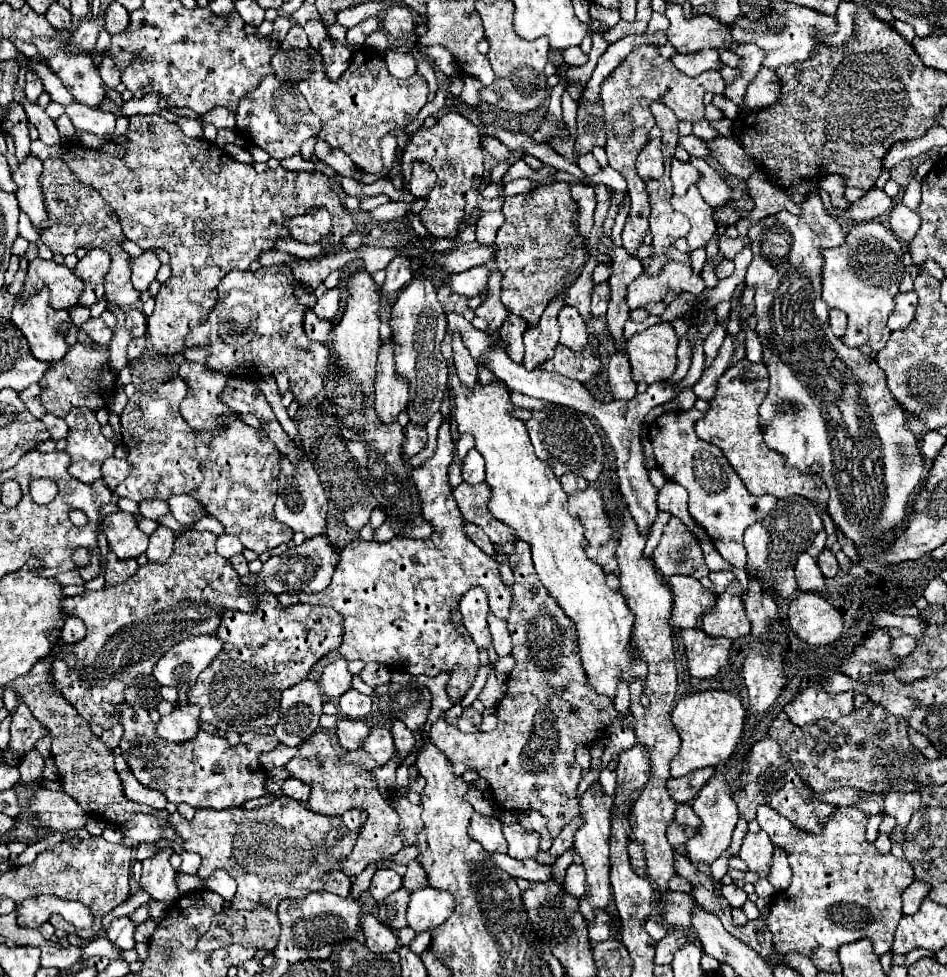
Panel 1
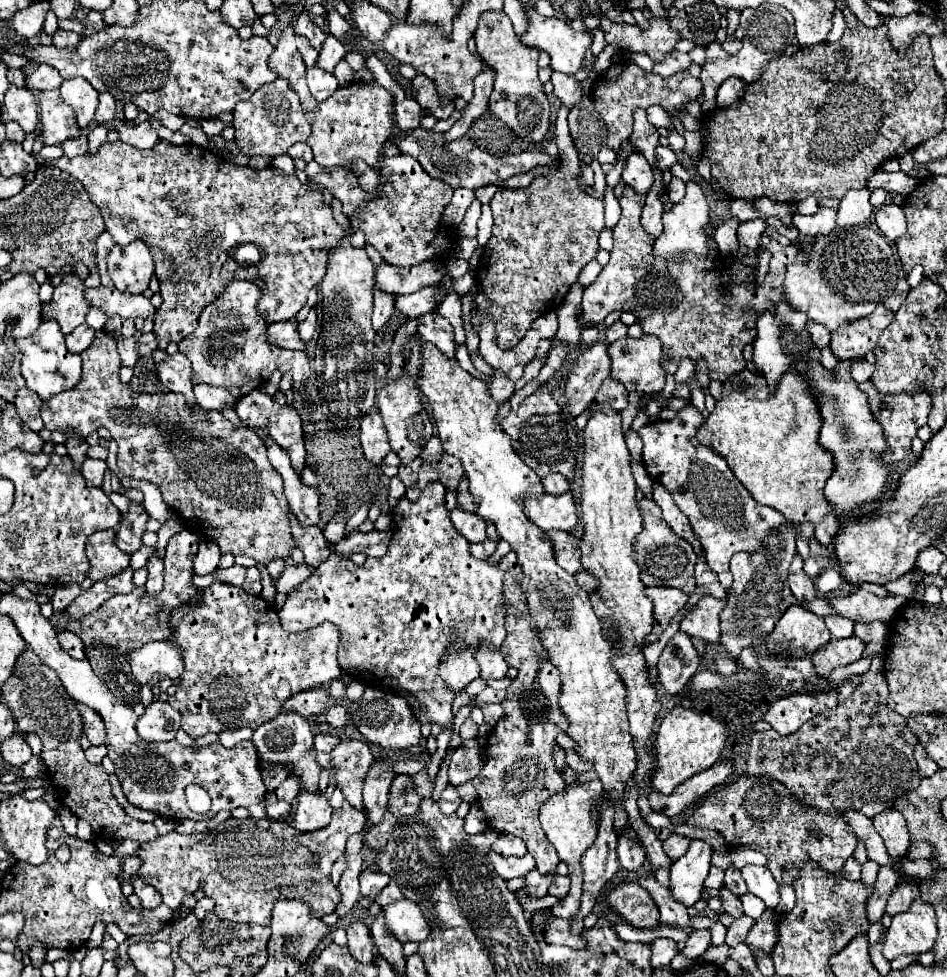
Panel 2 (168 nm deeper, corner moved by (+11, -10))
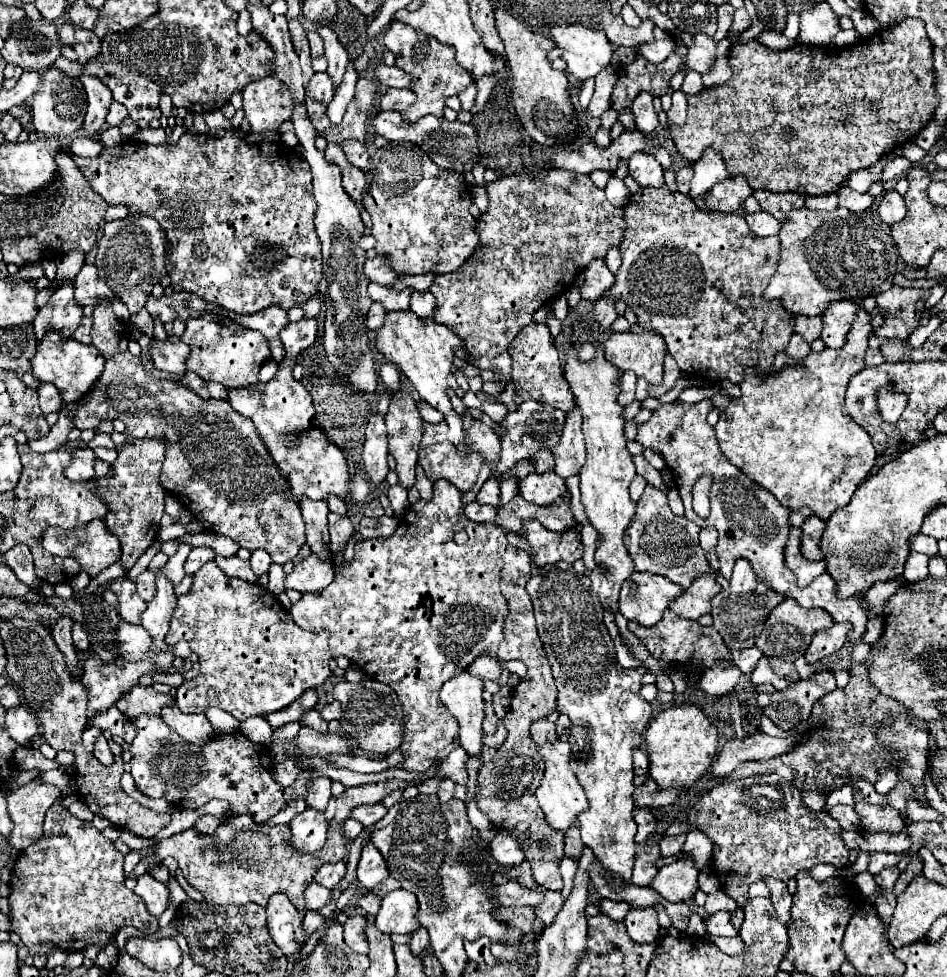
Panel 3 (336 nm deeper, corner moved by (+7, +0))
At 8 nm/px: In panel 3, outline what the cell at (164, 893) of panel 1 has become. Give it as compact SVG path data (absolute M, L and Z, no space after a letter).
M143 874L137 878L137 886L135 886L135 894L139 894L145 904L147 910L153 916L161 916L167 910L167 902L169 902L169 888L167 884L155 880L151 874Z

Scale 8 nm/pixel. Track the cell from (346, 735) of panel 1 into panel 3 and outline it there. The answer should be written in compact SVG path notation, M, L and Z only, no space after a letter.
M317 710L305 712L305 716L301 716L301 724L303 724L303 726L309 726L309 728L313 728L313 730L317 730L317 732L327 732L327 722L319 716Z

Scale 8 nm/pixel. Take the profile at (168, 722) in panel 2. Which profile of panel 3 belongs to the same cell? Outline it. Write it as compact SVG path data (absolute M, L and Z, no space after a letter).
M135 684L129 694L121 696L121 700L117 700L115 706L125 716L137 718L141 714L161 714L161 708L171 702L173 702L173 698L169 694L161 694L153 686Z

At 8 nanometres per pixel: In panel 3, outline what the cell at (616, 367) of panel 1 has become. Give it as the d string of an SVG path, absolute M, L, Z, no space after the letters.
M623 372L621 374L621 380L619 380L621 394L617 396L621 406L627 406L627 404L631 404L635 400L635 382L637 382L637 376L633 372Z

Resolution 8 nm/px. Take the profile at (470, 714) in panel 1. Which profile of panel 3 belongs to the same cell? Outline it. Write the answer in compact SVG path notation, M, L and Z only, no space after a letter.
M491 706L485 708L485 720L483 720L483 732L485 734L495 734L497 732L497 716Z

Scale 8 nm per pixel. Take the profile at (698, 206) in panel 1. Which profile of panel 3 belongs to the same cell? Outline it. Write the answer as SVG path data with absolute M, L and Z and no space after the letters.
M705 150L703 156L693 164L693 168L695 168L695 176L691 180L691 192L689 192L691 198L703 196L713 184L729 178L727 166L719 156L719 152L715 150Z

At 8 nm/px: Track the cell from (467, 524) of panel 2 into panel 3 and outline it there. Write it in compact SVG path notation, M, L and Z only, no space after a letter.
M471 502L465 506L465 516L473 522L491 522L497 514L497 508L493 506L481 506L477 502Z

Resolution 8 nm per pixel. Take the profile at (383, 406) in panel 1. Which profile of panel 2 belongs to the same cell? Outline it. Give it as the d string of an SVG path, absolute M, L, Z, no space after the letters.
M371 408L371 412L363 416L359 432L361 432L359 438L365 458L375 466L379 466L381 460L391 452L391 446L385 438L385 424L381 422L381 414L377 408Z

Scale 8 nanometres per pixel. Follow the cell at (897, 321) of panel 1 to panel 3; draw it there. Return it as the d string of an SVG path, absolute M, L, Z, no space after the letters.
M849 300L829 304L829 308L825 308L825 312L821 314L821 320L823 320L821 340L825 342L827 348L841 348L843 346L845 334L849 332L857 310L859 310L859 306Z

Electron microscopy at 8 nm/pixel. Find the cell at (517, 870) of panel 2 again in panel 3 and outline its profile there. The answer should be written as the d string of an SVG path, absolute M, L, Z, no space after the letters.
M525 860L523 864L515 866L515 868L505 870L505 874L509 876L509 880L515 880L515 882L519 882L519 884L527 886L527 888L535 888L535 886L537 886L537 884L535 884L535 880L531 878L531 866L529 866L529 862L527 862L527 860Z

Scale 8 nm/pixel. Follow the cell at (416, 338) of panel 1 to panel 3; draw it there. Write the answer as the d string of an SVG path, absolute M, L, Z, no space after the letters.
M405 390L393 394L389 412L385 414L387 434L389 434L389 452L397 460L397 476L403 488L415 486L415 466L417 450L421 442L421 424L423 418L417 410L415 400Z

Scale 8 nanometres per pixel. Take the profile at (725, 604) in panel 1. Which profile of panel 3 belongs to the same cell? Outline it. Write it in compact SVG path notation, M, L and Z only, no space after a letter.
M713 574L699 576L687 590L683 590L683 594L677 600L673 600L673 604L669 604L669 608L681 618L697 620L703 614L711 612L711 598L719 590L721 586L715 582Z

